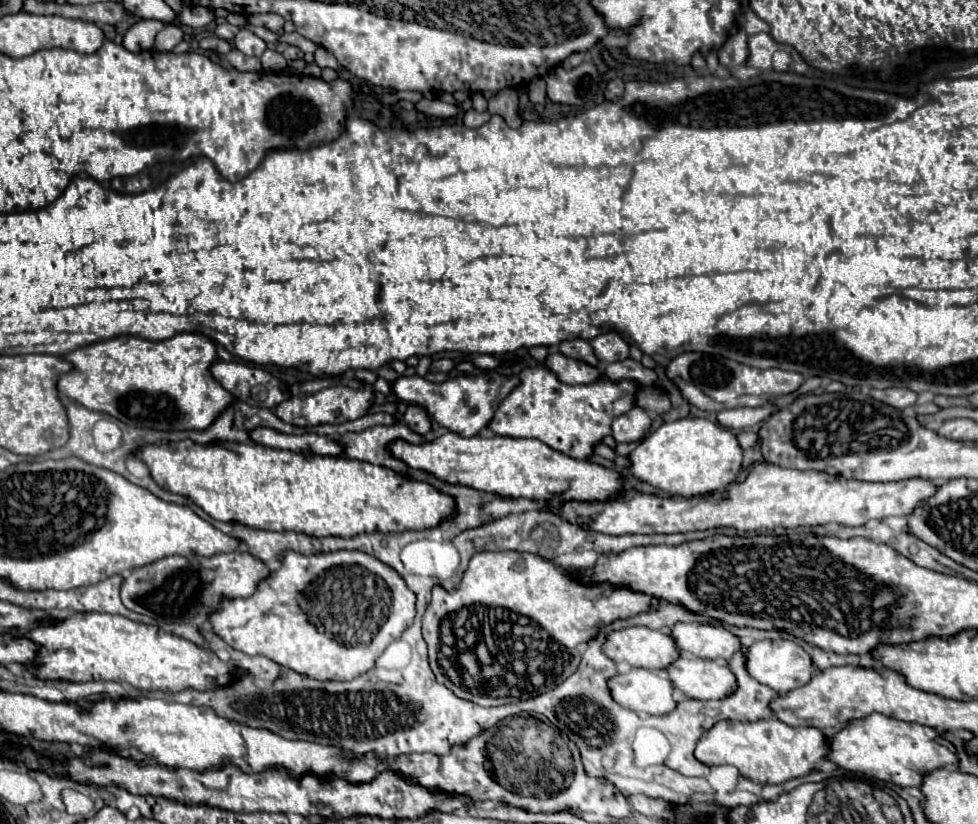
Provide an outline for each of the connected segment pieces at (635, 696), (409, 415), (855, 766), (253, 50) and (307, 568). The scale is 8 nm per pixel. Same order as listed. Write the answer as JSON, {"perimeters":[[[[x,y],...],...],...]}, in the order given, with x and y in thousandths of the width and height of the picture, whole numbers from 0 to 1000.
{"perimeters":[[[[629,803],[632,814],[634,817],[641,816],[641,818],[633,818],[631,823],[627,823],[627,828],[623,828],[623,837],[627,837],[627,847],[631,847],[631,852],[647,864],[653,864],[653,867],[666,867],[666,869],[676,869],[676,867],[684,867],[692,859],[692,852],[688,847],[688,830],[682,820],[680,813],[660,813],[660,811],[647,811],[651,808],[645,808],[641,803]]],[[[418,493],[416,500],[414,500],[414,515],[428,524],[428,527],[437,527],[439,519],[441,519],[441,510],[437,505],[437,500],[430,495],[430,493]]],[[[891,867],[882,874],[870,876],[858,891],[850,896],[848,922],[858,932],[870,934],[874,939],[884,939],[903,949],[913,949],[917,954],[942,954],[944,944],[966,930],[976,930],[981,925],[976,905],[966,898],[956,883],[938,876],[919,876],[903,867]]],[[[246,34],[242,39],[238,53],[240,53],[242,61],[246,61],[253,68],[267,68],[271,63],[271,58],[273,58],[271,51],[265,44],[261,44],[259,39],[255,39],[253,34]]],[[[345,667],[318,675],[291,670],[287,692],[277,694],[277,699],[263,711],[263,718],[259,723],[226,731],[226,738],[216,748],[216,755],[220,769],[224,769],[240,789],[246,789],[255,796],[277,799],[279,803],[293,808],[306,818],[316,818],[318,823],[361,825],[381,811],[383,801],[404,774],[410,772],[422,750],[424,718],[416,714],[414,704],[400,687],[373,670]]]]}

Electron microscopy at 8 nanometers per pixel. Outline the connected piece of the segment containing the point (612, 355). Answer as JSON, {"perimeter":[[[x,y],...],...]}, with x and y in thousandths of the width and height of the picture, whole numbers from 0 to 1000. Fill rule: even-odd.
{"perimeter":[[[619,403],[604,413],[604,420],[610,434],[619,442],[631,439],[635,434],[643,434],[643,417],[631,403]]]}

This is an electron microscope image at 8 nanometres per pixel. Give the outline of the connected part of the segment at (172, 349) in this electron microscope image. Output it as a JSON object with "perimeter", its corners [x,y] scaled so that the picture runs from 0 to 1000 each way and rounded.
{"perimeter":[[[185,403],[171,413],[148,413],[142,408],[122,408],[116,413],[99,415],[93,420],[85,420],[73,430],[66,432],[77,447],[71,454],[64,454],[60,459],[60,473],[85,490],[91,498],[107,500],[130,517],[140,519],[156,519],[156,522],[210,522],[214,519],[224,502],[240,488],[238,478],[232,476],[218,456],[216,456],[216,442],[224,439],[222,420],[220,415],[206,405],[206,403]]]}

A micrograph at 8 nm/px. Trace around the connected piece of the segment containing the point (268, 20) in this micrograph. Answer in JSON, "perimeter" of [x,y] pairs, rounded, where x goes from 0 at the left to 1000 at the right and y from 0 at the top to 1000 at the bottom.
{"perimeter":[[[261,17],[261,19],[255,22],[255,27],[261,29],[261,32],[271,32],[277,39],[283,39],[285,41],[289,36],[289,27],[291,24],[285,17]]]}

